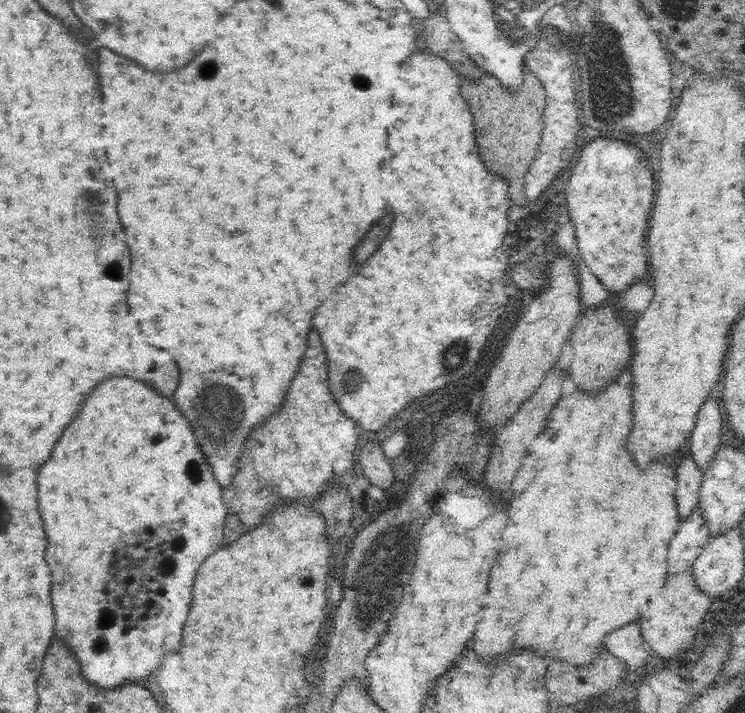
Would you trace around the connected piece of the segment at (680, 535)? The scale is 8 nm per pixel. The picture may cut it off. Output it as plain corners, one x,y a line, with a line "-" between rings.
697,504
688,518
680,519
680,528
668,549
668,568
678,572
691,571
709,538
708,525

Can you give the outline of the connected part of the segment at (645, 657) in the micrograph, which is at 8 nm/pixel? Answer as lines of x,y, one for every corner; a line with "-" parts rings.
628,624
606,638
608,652
617,656
629,670
640,670
651,661
653,650
646,645
640,626

